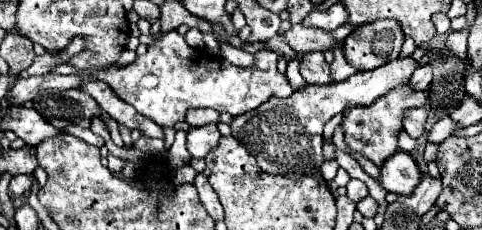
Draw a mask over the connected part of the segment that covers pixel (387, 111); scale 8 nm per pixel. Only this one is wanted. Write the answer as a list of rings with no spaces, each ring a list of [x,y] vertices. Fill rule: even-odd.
[[[410,83],[406,85],[398,85],[392,91],[388,91],[386,95],[378,97],[372,105],[358,105],[358,107],[350,107],[344,111],[344,119],[342,119],[342,129],[344,129],[344,143],[352,149],[358,151],[360,155],[364,155],[366,159],[370,159],[376,167],[382,167],[384,161],[394,155],[398,151],[398,135],[402,129],[402,119],[404,119],[404,111],[408,109],[416,109],[416,107],[428,107],[428,103],[436,103],[440,105],[440,95],[434,89],[426,89],[426,91],[414,91]]]

